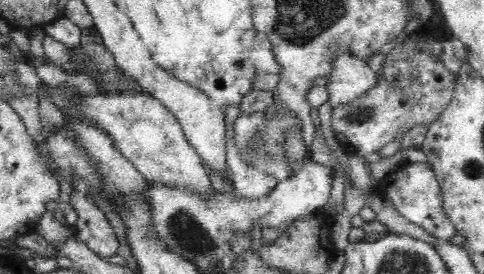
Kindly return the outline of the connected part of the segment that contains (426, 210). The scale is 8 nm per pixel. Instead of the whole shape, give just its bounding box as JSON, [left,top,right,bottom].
[386,162,456,240]

